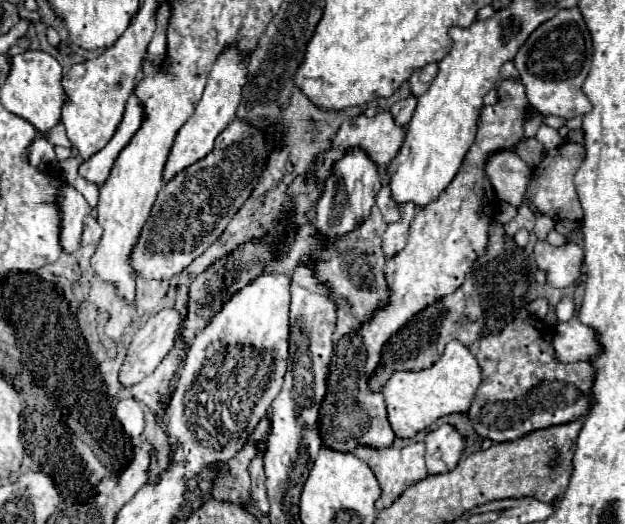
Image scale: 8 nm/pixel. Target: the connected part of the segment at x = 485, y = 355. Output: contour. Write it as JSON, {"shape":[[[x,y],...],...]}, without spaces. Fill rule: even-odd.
{"shape":[[[522,307],[514,321],[510,321],[500,333],[482,337],[478,345],[476,359],[482,369],[482,383],[472,399],[472,405],[468,409],[468,419],[472,421],[476,433],[484,439],[498,441],[514,441],[518,437],[524,437],[526,433],[534,429],[544,429],[552,425],[570,423],[590,409],[590,395],[594,385],[594,367],[590,361],[578,361],[578,363],[560,363],[554,355],[552,341],[544,337],[546,329],[550,329],[544,321],[528,315],[528,311]]]}

